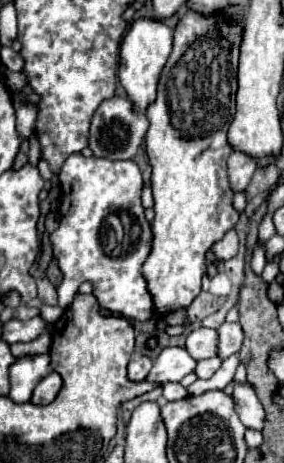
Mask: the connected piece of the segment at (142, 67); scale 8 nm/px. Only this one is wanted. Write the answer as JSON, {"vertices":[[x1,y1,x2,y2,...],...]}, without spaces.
{"vertices":[[140,17,130,25,130,29,122,41,118,79,136,109,144,111,156,97,156,85,158,85,160,73,162,73,162,67,166,65,168,55,172,51,172,35,174,35,174,31,166,25,166,21,152,19,152,17]]}

